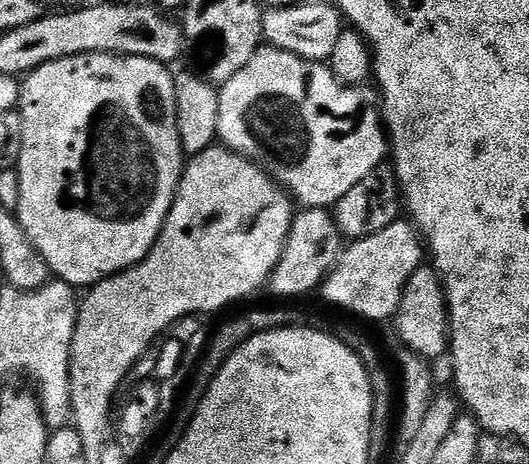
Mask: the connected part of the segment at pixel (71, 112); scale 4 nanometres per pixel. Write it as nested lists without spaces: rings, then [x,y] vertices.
[[[82,53],[79,57],[50,61],[26,74],[21,85],[18,108],[18,112],[23,114],[23,142],[17,166],[20,179],[17,220],[27,238],[31,240],[31,246],[45,259],[48,270],[58,280],[76,287],[94,287],[100,281],[106,281],[107,278],[138,265],[150,253],[159,232],[163,230],[185,168],[185,154],[177,131],[175,77],[167,69],[170,68],[164,62],[148,57],[121,57],[117,53]]]

